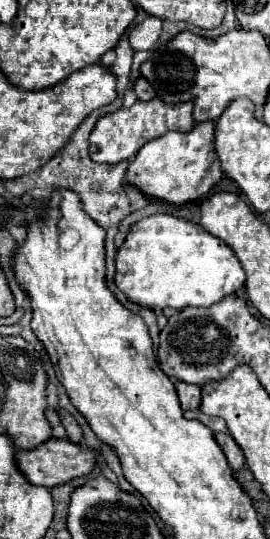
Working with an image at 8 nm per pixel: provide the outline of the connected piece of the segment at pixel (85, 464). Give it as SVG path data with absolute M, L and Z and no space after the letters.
M50 438L48 442L44 442L42 446L34 448L34 450L20 450L16 460L18 460L18 466L20 470L24 472L24 476L36 484L36 486L44 486L44 488L54 488L54 486L60 486L60 484L66 484L74 478L80 478L80 476L86 476L94 470L96 466L96 460L98 460L100 452L98 450L92 450L92 448L82 448L78 444L72 444L70 440L62 438Z

